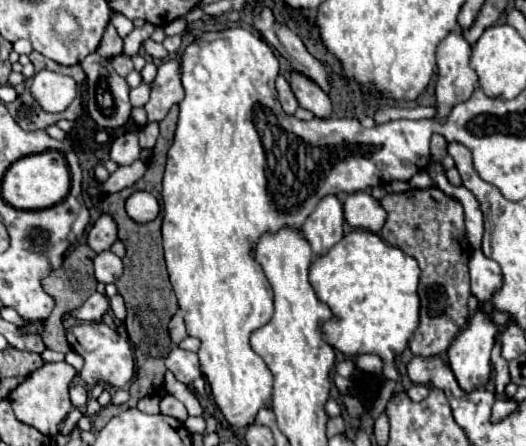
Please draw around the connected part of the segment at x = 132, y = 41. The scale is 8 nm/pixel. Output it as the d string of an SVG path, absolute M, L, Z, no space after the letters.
M146 23L142 29L134 29L134 31L124 39L124 55L128 55L128 57L138 55L142 41L148 39L148 37L152 35L152 31L154 31L154 25L150 25L150 23Z

